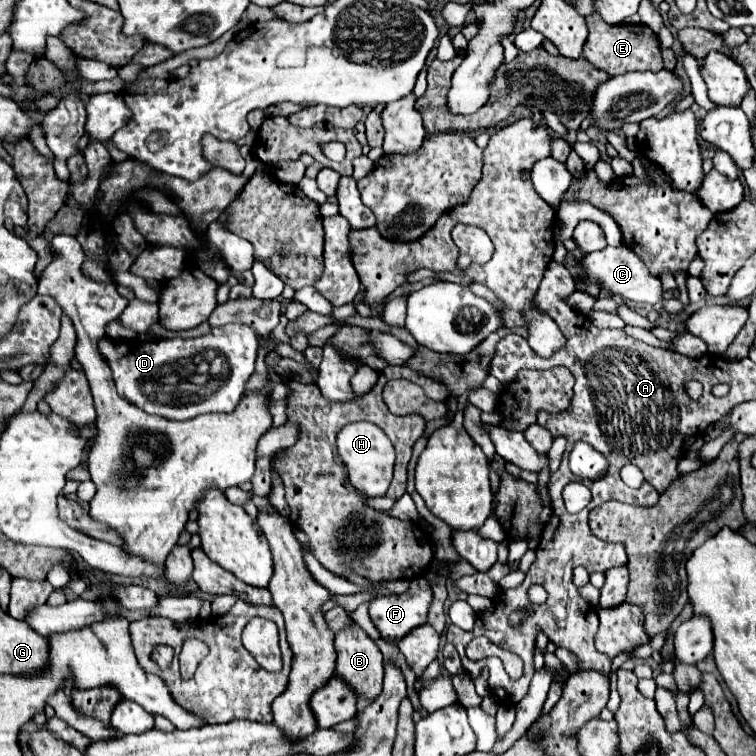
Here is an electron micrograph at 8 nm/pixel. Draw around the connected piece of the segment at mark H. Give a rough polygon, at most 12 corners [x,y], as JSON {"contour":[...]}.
{"contour":[[366,422],[338,432],[338,454],[362,498],[382,498],[394,446]]}

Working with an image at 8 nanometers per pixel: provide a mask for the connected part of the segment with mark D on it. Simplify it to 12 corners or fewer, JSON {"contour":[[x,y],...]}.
{"contour":[[260,336],[98,340],[118,394],[148,414],[232,412]]}

